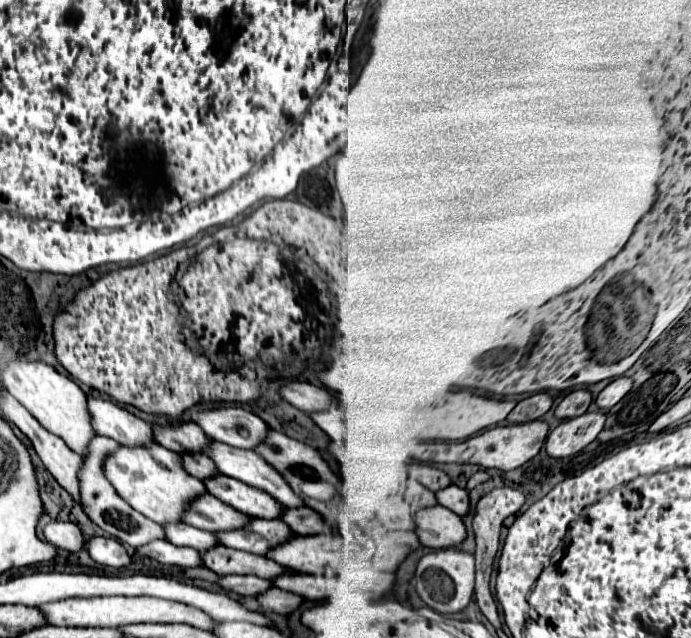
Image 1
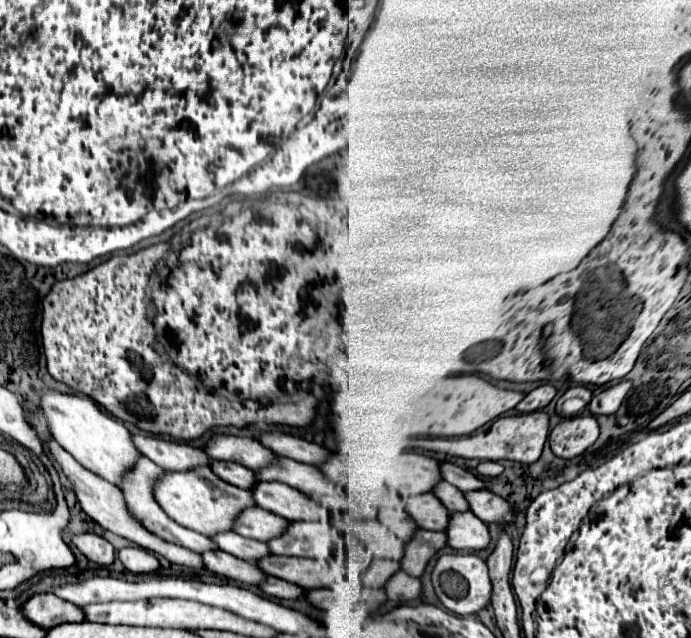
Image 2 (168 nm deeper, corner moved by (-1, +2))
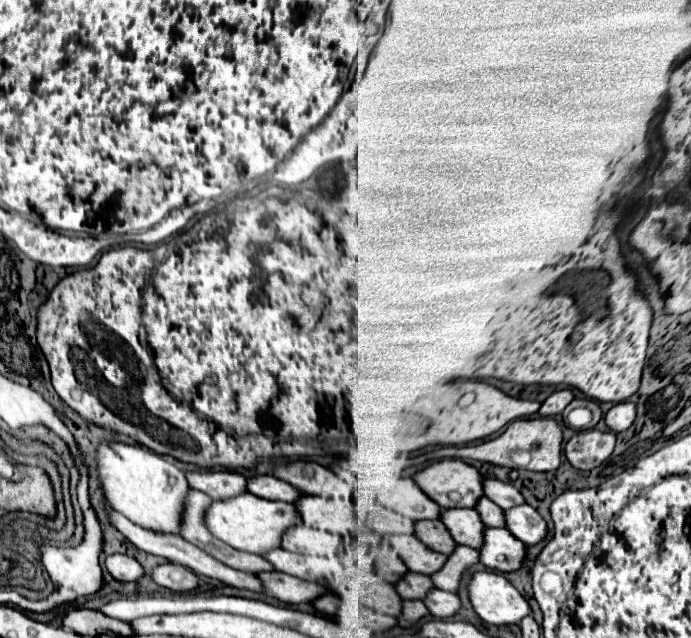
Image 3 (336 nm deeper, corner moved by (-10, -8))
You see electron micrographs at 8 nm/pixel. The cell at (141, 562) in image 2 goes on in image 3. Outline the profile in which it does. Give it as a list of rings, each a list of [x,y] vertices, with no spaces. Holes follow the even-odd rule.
[[[160,564],[160,566],[154,566],[148,576],[158,584],[158,586],[164,586],[168,590],[174,590],[174,592],[186,592],[186,590],[194,590],[198,586],[198,578],[182,568],[180,564]]]

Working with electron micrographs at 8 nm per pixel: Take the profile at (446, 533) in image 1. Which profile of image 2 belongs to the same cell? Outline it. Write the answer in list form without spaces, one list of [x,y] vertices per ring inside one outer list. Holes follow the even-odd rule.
[[[473,512],[451,514],[447,536],[449,536],[449,546],[455,550],[481,552],[491,542],[487,524],[481,522]]]

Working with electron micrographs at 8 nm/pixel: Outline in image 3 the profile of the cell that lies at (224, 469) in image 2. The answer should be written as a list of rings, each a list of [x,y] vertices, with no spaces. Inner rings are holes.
[[[262,474],[248,478],[248,492],[266,500],[296,502],[296,498],[300,498],[300,492],[294,486],[288,486],[286,482],[280,482],[274,476],[262,476]]]

